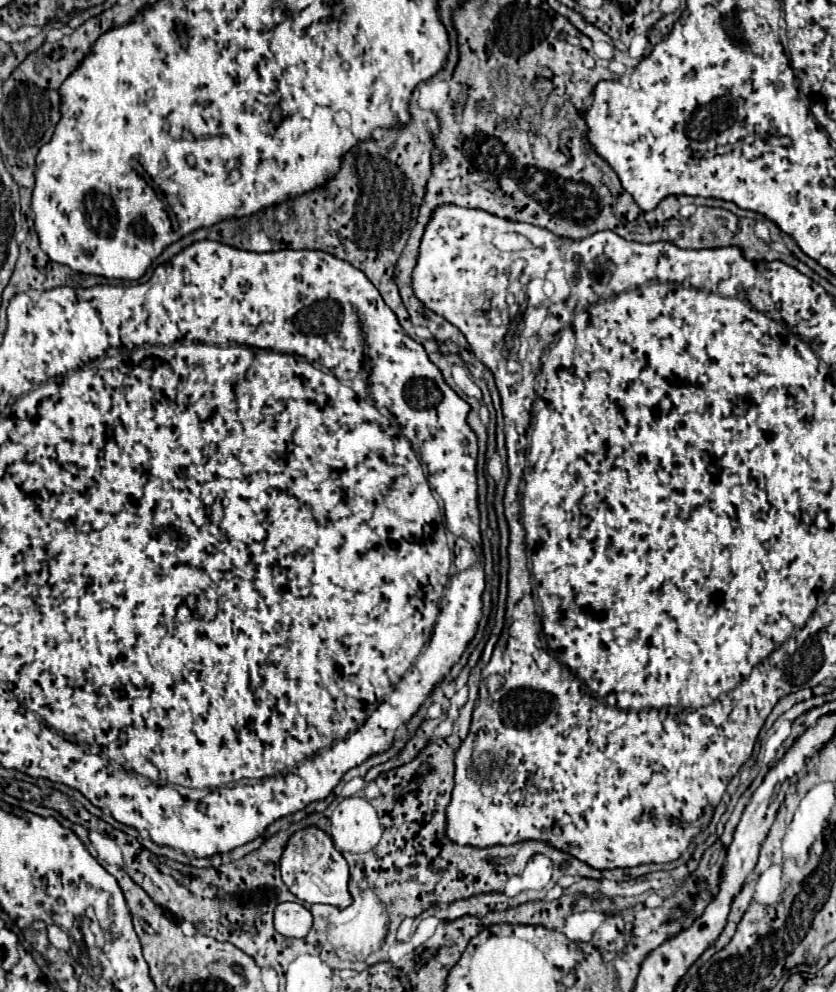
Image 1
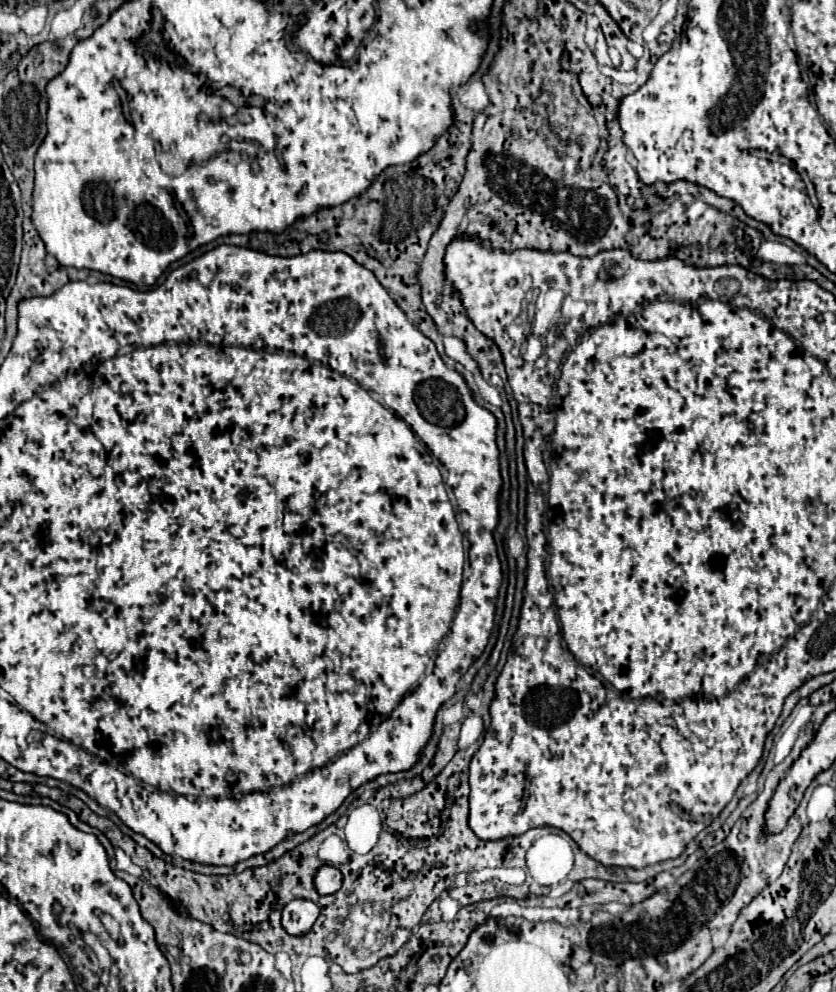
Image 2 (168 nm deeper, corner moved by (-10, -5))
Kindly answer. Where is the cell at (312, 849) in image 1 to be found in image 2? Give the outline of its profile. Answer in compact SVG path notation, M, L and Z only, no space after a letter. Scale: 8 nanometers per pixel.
M322 864L318 866L312 882L314 882L314 888L320 896L330 896L330 894L336 894L340 888L342 888L342 872L332 866L332 864Z

